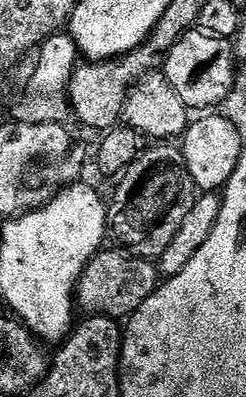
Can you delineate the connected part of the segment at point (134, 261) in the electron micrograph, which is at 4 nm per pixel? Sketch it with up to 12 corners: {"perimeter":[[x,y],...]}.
{"perimeter":[[103,248],[84,267],[76,305],[129,319],[158,290],[153,260]]}

